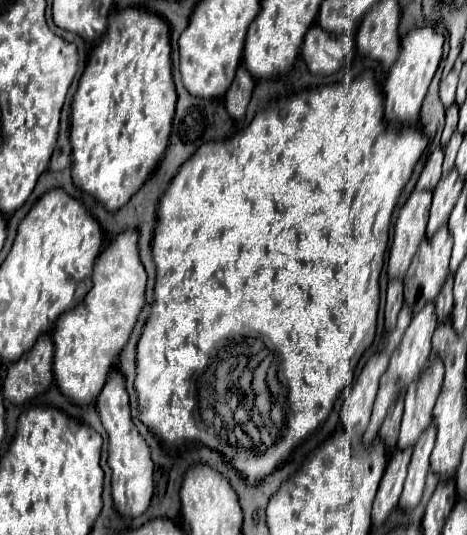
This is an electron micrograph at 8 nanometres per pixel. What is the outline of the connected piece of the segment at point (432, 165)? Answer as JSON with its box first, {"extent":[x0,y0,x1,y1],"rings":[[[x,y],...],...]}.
{"extent":[417,147,443,189],"rings":[[[437,147],[431,157],[427,159],[425,167],[423,167],[423,173],[417,181],[417,189],[435,189],[439,177],[441,177],[441,163],[443,163],[443,149]]]}

